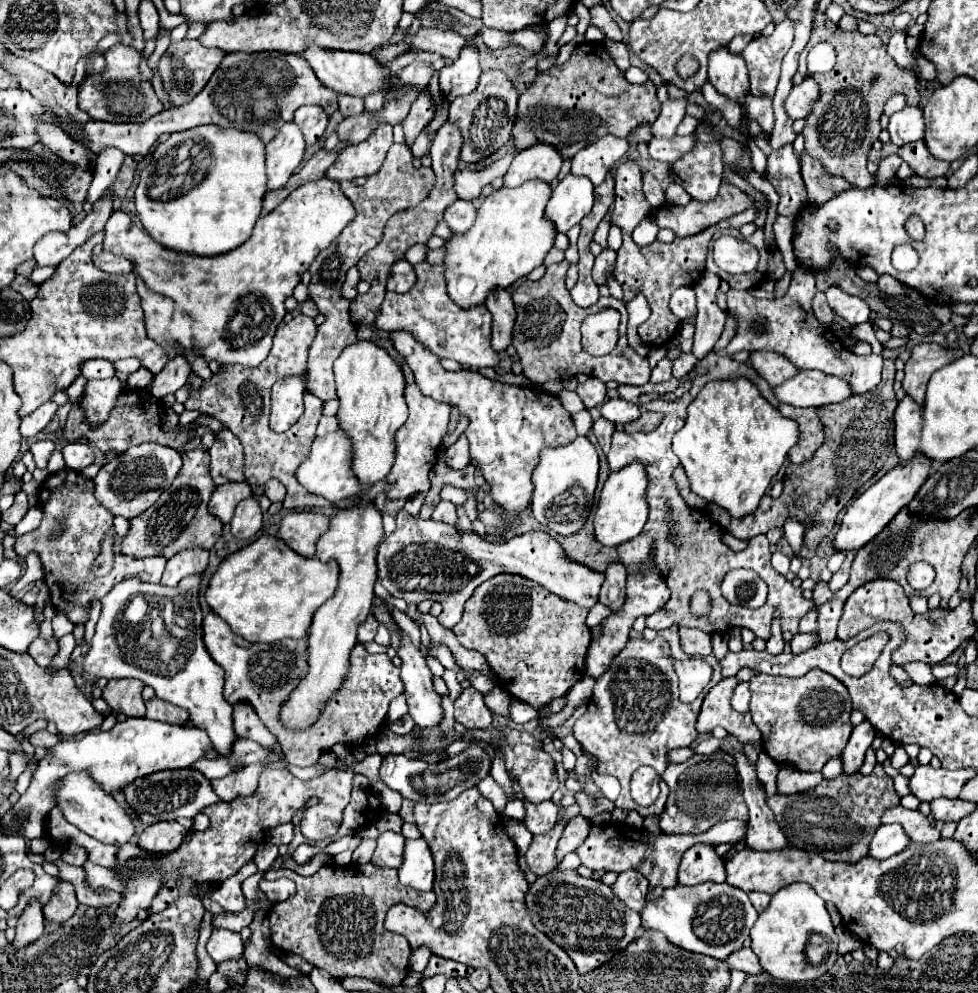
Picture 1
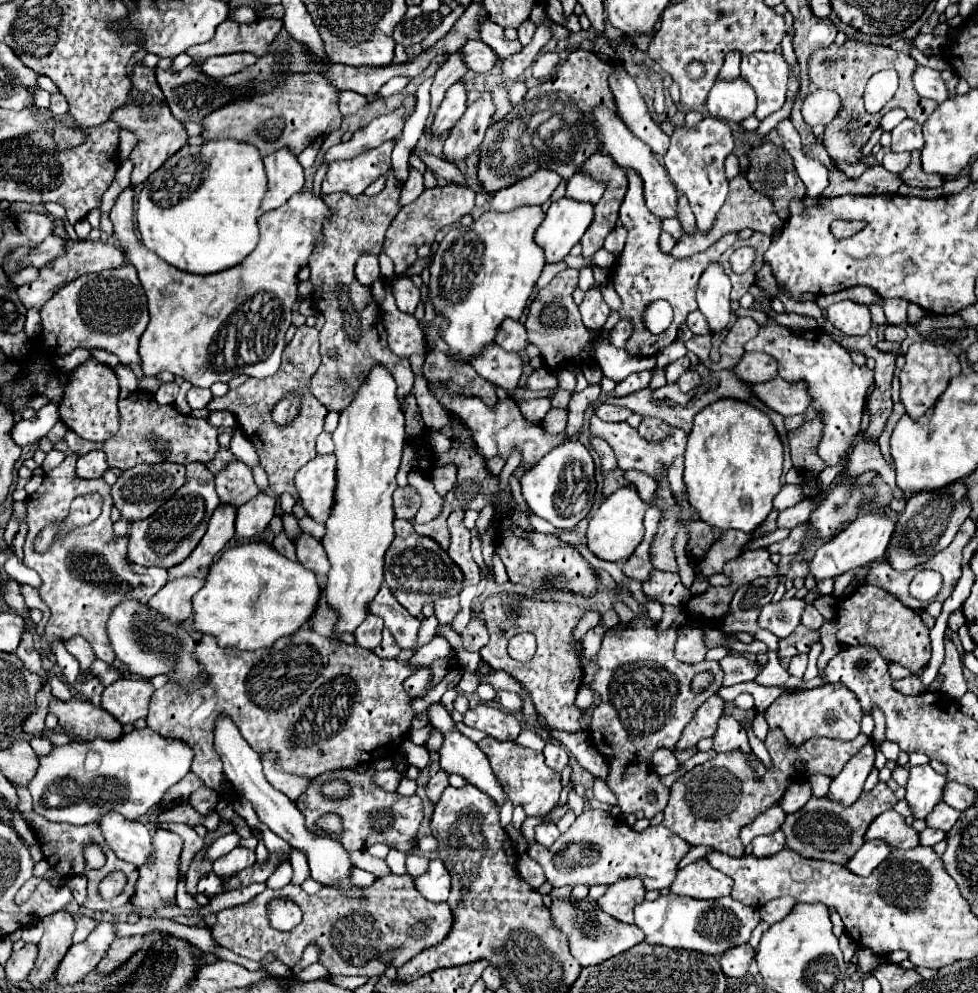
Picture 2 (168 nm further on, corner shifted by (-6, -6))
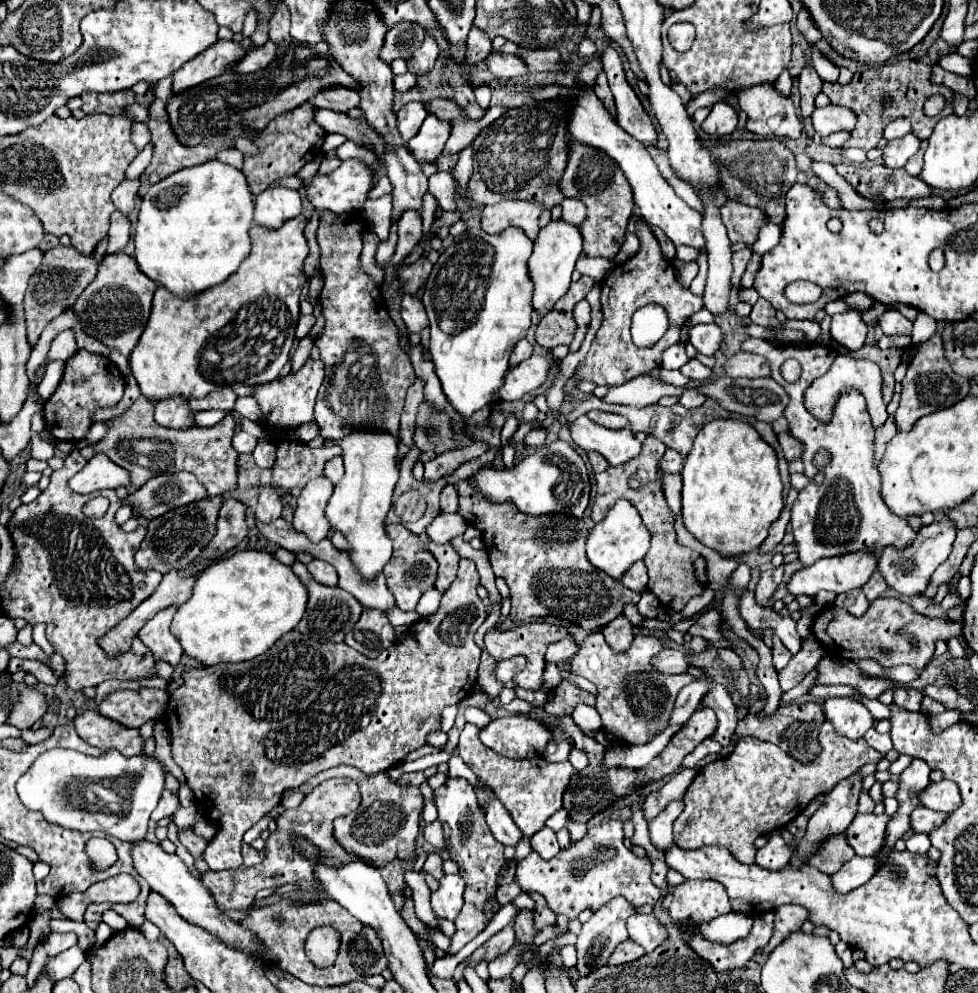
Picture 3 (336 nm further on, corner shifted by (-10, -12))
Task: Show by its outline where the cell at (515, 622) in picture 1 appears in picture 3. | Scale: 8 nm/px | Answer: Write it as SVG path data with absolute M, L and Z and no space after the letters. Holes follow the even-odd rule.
M528 621L528 623L518 623L516 627L512 629L490 629L486 635L484 635L484 647L486 647L486 653L494 659L494 661L502 661L502 659L510 659L514 655L526 655L528 657L528 665L522 673L518 673L512 681L522 687L522 689L532 689L532 691L540 691L542 685L544 685L544 667L546 667L546 649L550 643L554 641L560 641L568 635L568 629L562 627L562 625L556 625L556 623L546 623L546 621Z

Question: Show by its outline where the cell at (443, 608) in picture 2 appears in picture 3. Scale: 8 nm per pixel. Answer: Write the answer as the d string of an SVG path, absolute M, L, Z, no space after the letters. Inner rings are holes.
M460 559L458 577L444 591L440 609L434 615L424 617L424 619L420 619L420 623L412 625L406 639L394 643L390 649L386 649L386 653L378 655L376 659L364 657L356 649L350 649L346 643L318 643L318 641L314 641L314 639L310 639L304 633L294 629L294 631L286 633L286 637L278 639L272 649L268 649L262 657L256 657L254 661L244 661L244 663L234 663L234 665L210 665L210 667L200 667L200 669L188 669L182 673L184 683L180 685L180 689L170 693L170 699L168 699L170 703L164 711L164 717L166 717L168 731L170 731L172 757L174 757L176 765L184 771L186 783L194 791L196 807L204 817L212 819L218 825L218 833L212 837L212 841L208 843L208 849L204 851L204 861L208 863L208 867L212 871L224 871L224 869L234 869L234 867L242 865L242 853L240 853L242 835L246 833L246 829L250 829L254 823L258 823L266 811L270 811L274 805L280 803L280 795L286 789L296 789L302 783L306 783L310 777L318 775L320 771L326 771L326 769L332 769L338 765L352 765L366 775L376 775L384 769L398 765L410 751L414 751L426 743L426 735L440 727L442 709L448 705L460 703L476 687L482 649L474 643L474 633L478 631L478 627L484 623L484 619L488 615L482 599L476 593L478 585L480 585L480 577L478 577L478 571L474 567L474 561Z

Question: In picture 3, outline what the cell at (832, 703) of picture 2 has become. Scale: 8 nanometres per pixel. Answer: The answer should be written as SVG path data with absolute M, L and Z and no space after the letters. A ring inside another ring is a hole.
M830 697L830 699L826 699L824 717L826 717L826 721L830 721L834 725L836 733L840 733L840 735L844 735L848 739L864 737L864 733L874 725L874 719L872 719L870 711L860 701L856 701L852 697Z

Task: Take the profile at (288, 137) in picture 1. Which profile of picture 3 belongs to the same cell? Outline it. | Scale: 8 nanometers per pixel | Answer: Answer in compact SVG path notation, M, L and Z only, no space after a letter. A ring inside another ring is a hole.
M268 187L256 195L254 221L262 227L278 227L282 221L302 213L300 191L290 187Z

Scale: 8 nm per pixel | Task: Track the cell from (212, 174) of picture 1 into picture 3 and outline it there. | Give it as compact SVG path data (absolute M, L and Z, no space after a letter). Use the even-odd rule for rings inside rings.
M210 159L202 165L180 169L148 189L138 213L134 233L136 245L134 259L138 261L142 273L158 281L158 285L164 285L174 295L186 299L194 293L200 293L202 289L226 281L242 265L242 261L250 255L252 249L250 241L252 223L254 223L254 195L244 173L228 163Z

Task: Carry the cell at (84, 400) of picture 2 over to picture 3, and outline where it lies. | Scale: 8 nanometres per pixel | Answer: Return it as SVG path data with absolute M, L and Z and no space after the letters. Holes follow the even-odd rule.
M78 351L66 361L64 379L58 385L56 393L44 403L44 419L50 435L60 441L82 441L92 427L92 417L96 409L114 407L124 395L124 377L118 367L106 359L92 355L88 351Z

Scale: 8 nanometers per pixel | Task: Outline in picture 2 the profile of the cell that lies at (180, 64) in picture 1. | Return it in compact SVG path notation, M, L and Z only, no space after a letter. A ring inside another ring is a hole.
M232 53L232 55L220 55L220 57L210 57L206 59L200 69L208 75L208 77L216 77L216 79L222 79L222 77L228 77L228 75L234 75L234 73L240 73L242 69L250 67L256 63L256 55L254 53Z

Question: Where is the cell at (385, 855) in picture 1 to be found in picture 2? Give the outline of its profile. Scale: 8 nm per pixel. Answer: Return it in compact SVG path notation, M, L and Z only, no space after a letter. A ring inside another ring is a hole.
M408 853L406 855L406 867L408 867L408 875L412 875L412 877L424 875L426 867L428 867L428 859L420 857L420 855L414 855L414 853Z

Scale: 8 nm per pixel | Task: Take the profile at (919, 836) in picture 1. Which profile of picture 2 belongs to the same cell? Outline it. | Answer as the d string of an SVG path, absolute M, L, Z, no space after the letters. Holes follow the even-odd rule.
M890 809L878 815L878 819L870 823L864 841L870 839L880 839L884 843L890 843L890 847L894 849L910 849L918 845L918 831L908 827L904 823L904 817L894 809Z

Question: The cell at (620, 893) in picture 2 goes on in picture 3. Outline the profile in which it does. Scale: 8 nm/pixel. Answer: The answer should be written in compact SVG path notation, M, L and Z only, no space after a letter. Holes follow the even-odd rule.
M614 897L610 903L602 905L584 925L582 925L582 933L578 935L578 943L576 943L576 949L578 949L578 963L576 963L576 969L578 969L578 975L586 975L586 973L592 973L594 969L600 969L606 959L610 957L610 953L614 951L614 947L628 939L628 931L626 931L626 917L638 913L638 909L634 905L630 905L630 901L626 901L626 897Z

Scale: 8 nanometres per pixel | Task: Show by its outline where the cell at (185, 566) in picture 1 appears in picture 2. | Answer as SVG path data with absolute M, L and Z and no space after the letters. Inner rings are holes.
M182 577L176 581L166 583L152 599L150 599L150 609L168 619L170 623L184 623L192 615L190 599L192 595L202 587L202 579L194 577Z

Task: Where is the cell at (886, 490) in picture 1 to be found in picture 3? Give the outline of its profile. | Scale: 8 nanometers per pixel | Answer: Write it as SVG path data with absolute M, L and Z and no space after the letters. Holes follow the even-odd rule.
M862 549L862 551L854 551L854 553L844 553L838 557L828 557L828 559L820 559L816 561L812 567L804 567L800 571L796 571L788 583L788 591L792 595L810 595L814 597L818 591L826 589L826 591L834 591L834 593L844 593L856 587L862 587L870 575L876 571L878 567L878 559L870 549Z

